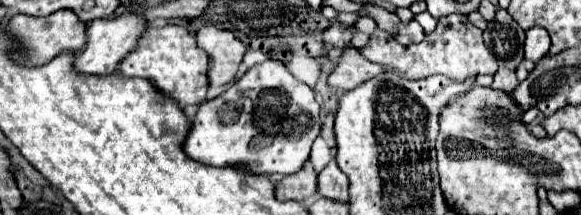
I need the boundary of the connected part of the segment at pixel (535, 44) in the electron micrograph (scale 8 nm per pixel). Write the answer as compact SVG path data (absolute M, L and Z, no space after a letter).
M529 28L527 30L527 40L525 40L525 58L531 62L539 62L547 52L549 52L551 40L547 30L543 28Z

